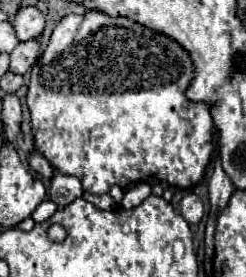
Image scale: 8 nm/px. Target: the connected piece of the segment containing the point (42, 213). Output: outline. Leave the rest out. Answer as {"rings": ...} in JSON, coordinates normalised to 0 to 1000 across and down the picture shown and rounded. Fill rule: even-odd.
{"rings":[[[187,718],[187,726],[171,726],[171,733],[138,755],[130,791],[138,791],[146,805],[171,805],[171,798],[187,798],[195,783],[211,783],[220,762],[228,762],[228,733],[203,726],[203,718]]]}

